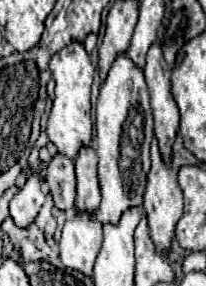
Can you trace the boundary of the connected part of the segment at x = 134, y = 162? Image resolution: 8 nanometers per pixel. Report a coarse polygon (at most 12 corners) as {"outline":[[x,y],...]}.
{"outline":[[122,55],[96,105],[102,205],[116,225],[142,207],[152,109]]}

